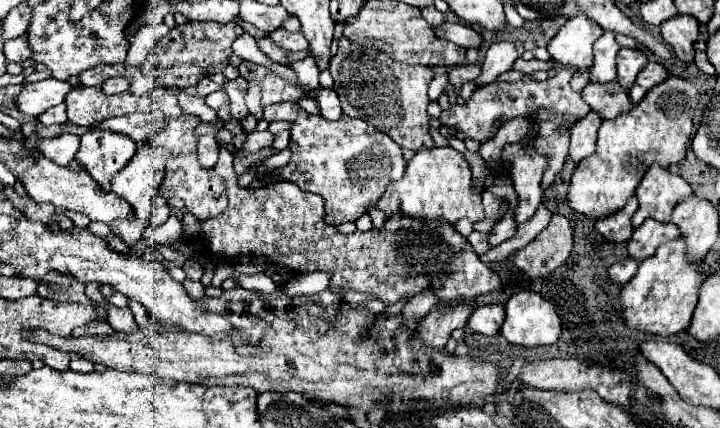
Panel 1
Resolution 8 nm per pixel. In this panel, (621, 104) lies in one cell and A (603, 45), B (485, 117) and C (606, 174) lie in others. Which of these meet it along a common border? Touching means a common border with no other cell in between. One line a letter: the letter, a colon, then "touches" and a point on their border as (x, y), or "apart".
A: touches (603, 82)
B: touches (585, 102)
C: touches (618, 115)

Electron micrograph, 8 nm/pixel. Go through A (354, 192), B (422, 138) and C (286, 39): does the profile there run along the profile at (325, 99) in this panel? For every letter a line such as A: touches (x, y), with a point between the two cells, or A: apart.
A: touches (330, 119)
B: touches (339, 101)
C: apart

